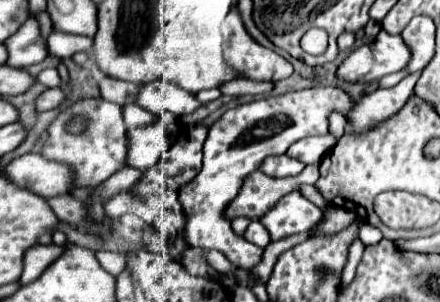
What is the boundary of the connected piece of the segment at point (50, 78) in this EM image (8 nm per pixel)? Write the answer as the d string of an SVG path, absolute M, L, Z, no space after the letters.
M47 68L47 70L39 72L37 74L37 82L45 84L47 88L61 88L63 86L63 82L61 82L61 78L59 78L59 74L57 74L55 68Z

